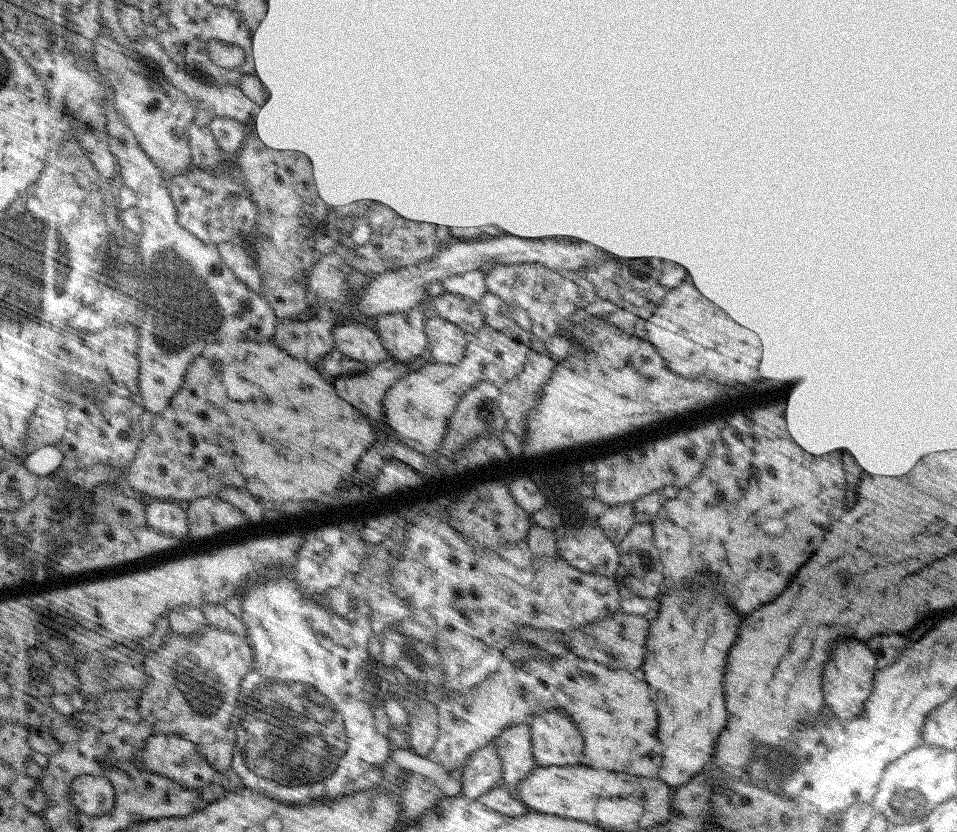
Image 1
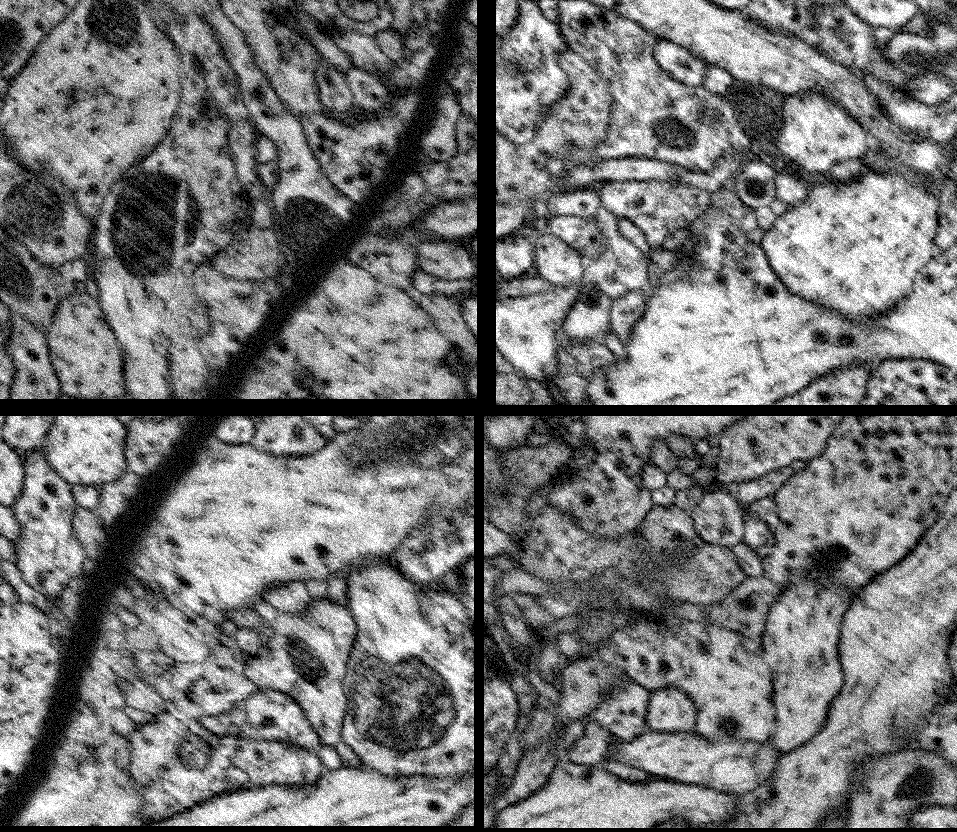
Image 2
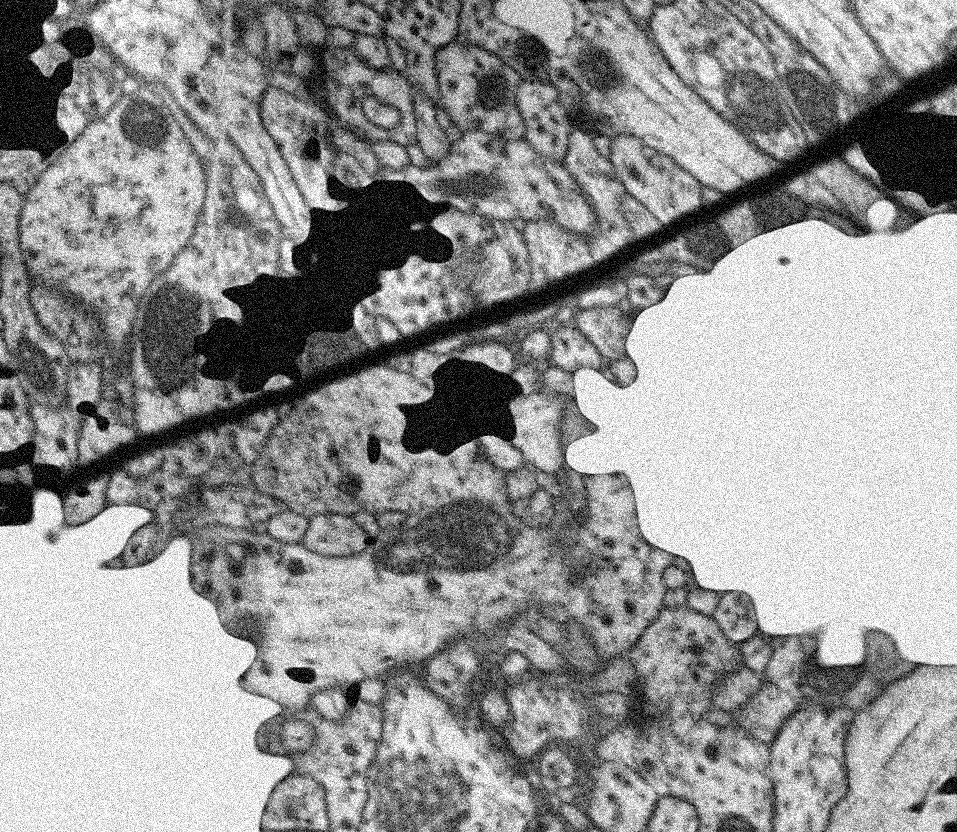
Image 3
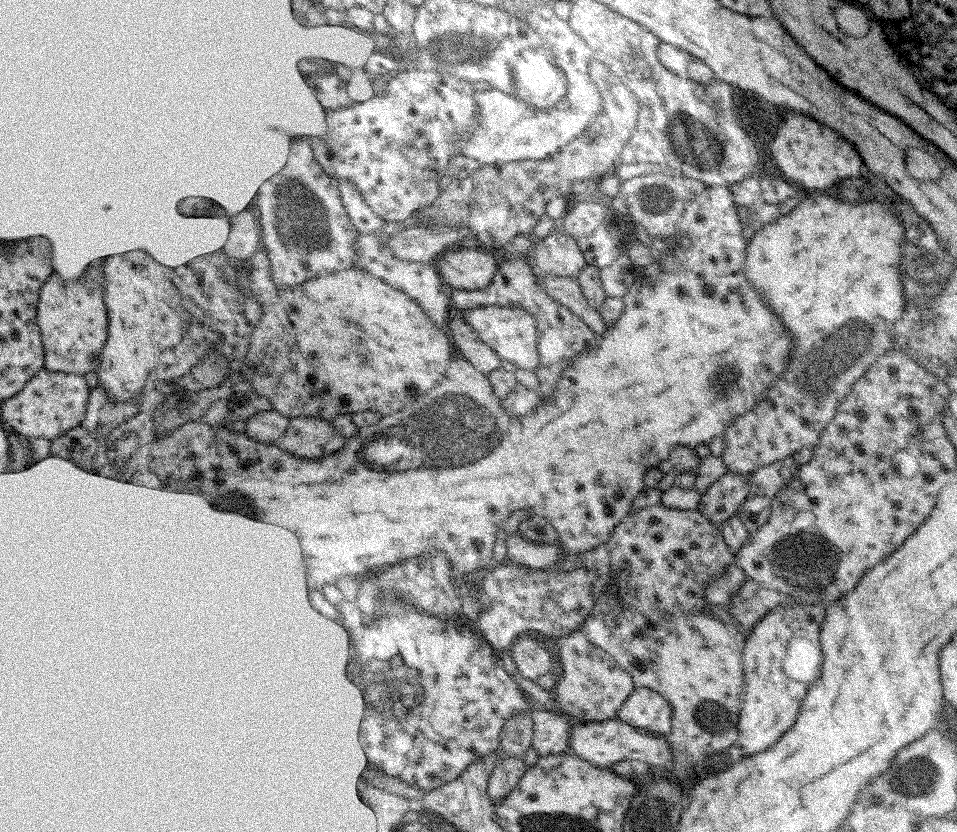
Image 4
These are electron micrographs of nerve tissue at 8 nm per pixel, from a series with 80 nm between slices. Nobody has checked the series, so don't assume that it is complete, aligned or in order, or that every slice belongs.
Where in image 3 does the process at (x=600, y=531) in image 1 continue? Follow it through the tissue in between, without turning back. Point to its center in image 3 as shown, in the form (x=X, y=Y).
(x=739, y=615)

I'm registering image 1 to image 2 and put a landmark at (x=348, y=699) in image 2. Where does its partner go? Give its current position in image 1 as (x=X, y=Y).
(x=239, y=731)

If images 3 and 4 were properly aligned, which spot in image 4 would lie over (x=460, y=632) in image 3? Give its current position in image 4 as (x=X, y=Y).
(x=438, y=527)

